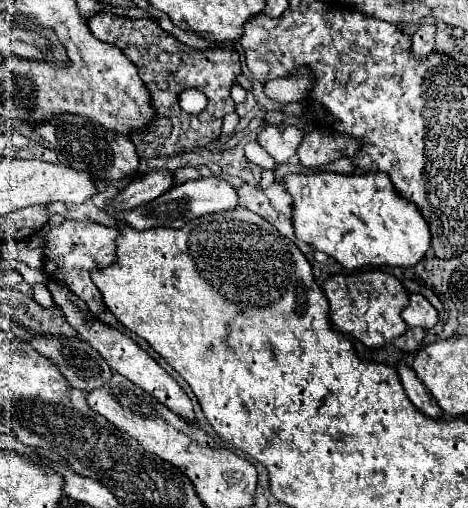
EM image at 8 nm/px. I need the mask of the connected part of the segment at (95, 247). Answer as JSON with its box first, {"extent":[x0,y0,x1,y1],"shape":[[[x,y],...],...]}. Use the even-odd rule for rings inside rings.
{"extent":[43,219,119,317],"shape":[[[87,219],[65,220],[47,233],[45,261],[43,261],[45,275],[53,281],[67,285],[77,297],[81,297],[87,303],[87,309],[93,317],[99,317],[105,311],[105,305],[103,305],[99,289],[91,281],[91,271],[105,269],[117,259],[117,255],[115,255],[117,237],[119,237],[119,231],[115,227],[105,227],[105,225]]]}

